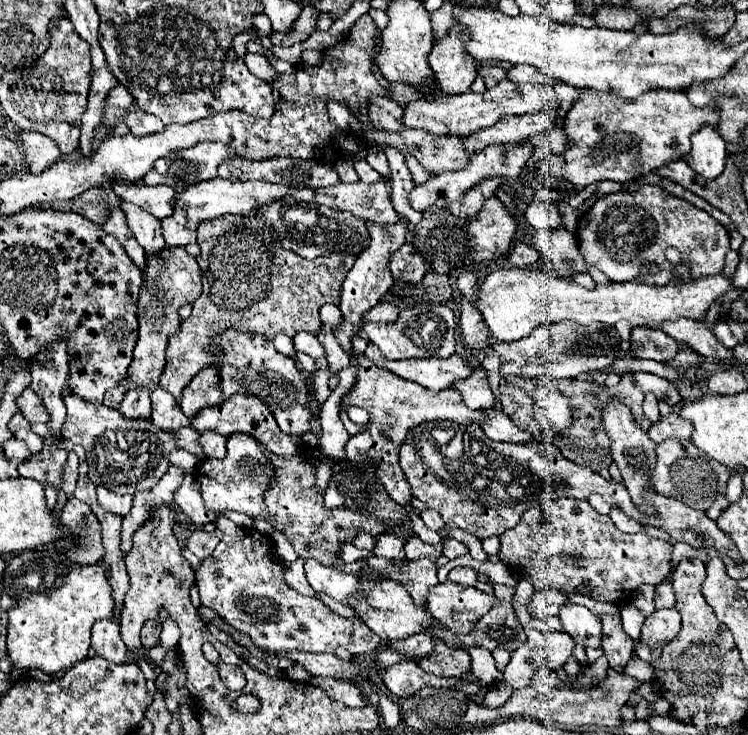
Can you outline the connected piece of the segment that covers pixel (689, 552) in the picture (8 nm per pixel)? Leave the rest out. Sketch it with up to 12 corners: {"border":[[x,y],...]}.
{"border":[[677,541],[671,555],[671,575],[677,563],[697,557],[707,565],[709,555],[703,549],[695,549]]}

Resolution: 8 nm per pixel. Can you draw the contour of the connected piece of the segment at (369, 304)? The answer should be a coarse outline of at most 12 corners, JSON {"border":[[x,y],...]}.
{"border":[[407,221],[375,227],[341,291],[335,339],[353,355],[363,313],[391,287],[389,255],[405,243]]}

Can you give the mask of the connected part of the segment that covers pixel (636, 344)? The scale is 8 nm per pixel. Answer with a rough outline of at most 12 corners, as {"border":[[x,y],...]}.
{"border":[[631,329],[637,359],[667,361],[685,347],[659,329]]}

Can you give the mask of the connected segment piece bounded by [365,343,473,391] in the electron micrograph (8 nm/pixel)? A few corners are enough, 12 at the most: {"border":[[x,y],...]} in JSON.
{"border":[[369,343],[365,357],[429,391],[473,373],[455,353],[447,359],[383,359]]}

